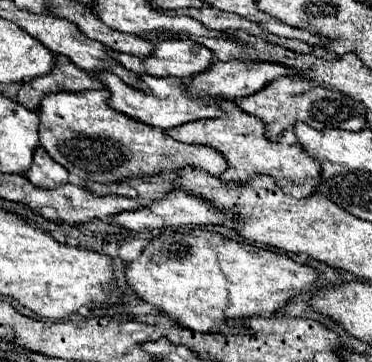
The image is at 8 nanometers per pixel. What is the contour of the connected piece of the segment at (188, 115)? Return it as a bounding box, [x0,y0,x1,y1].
[93,71,223,129]

